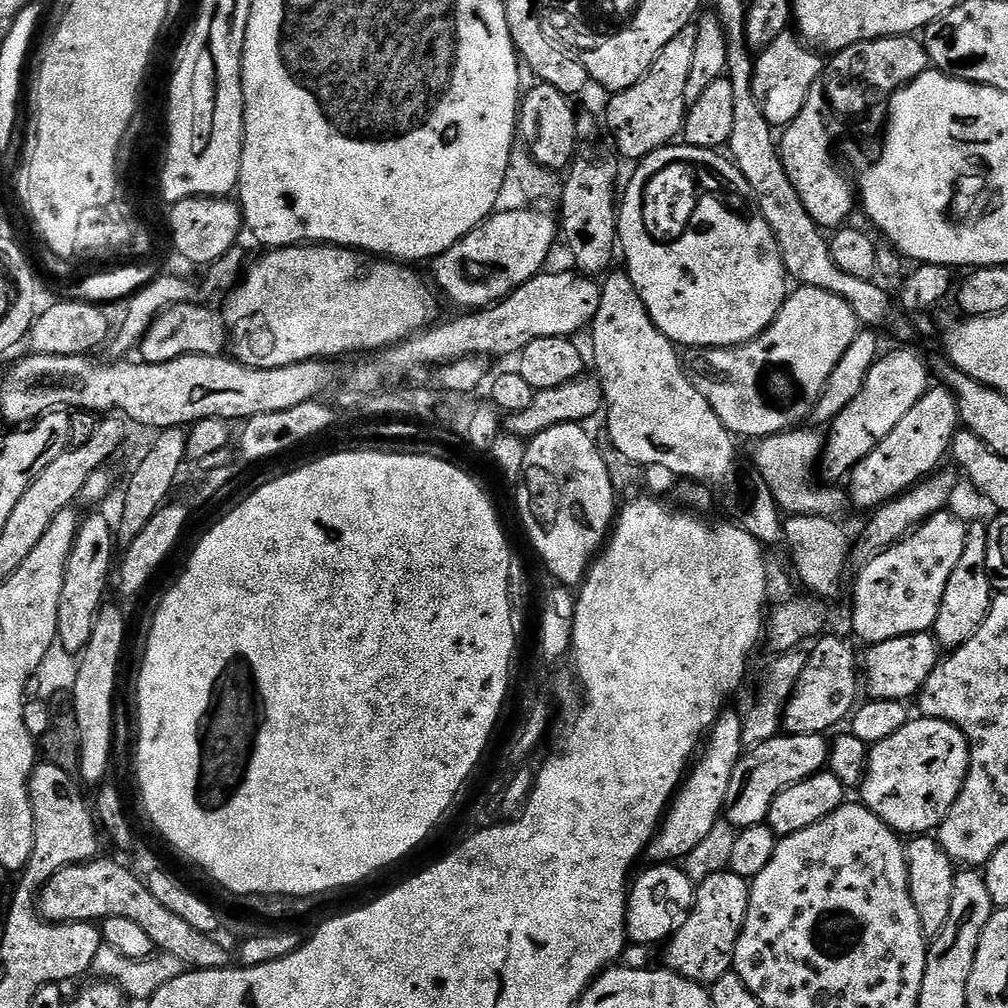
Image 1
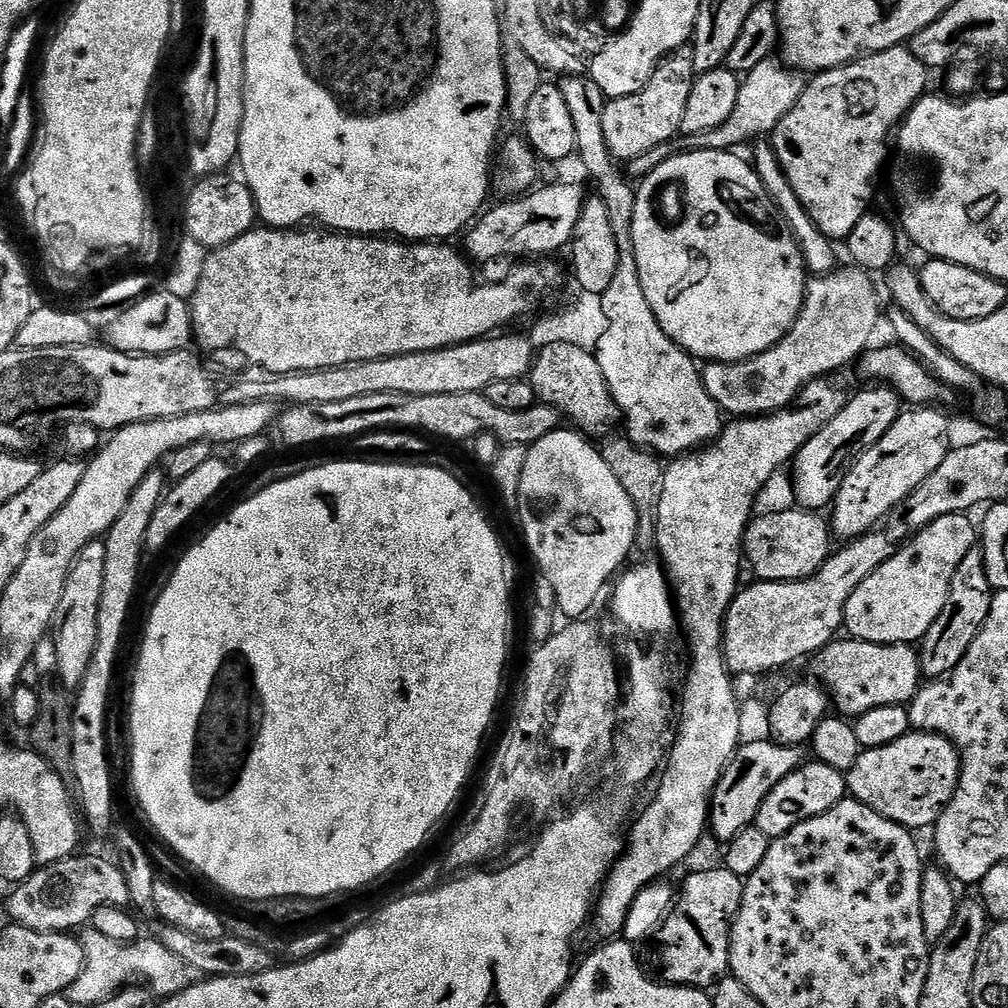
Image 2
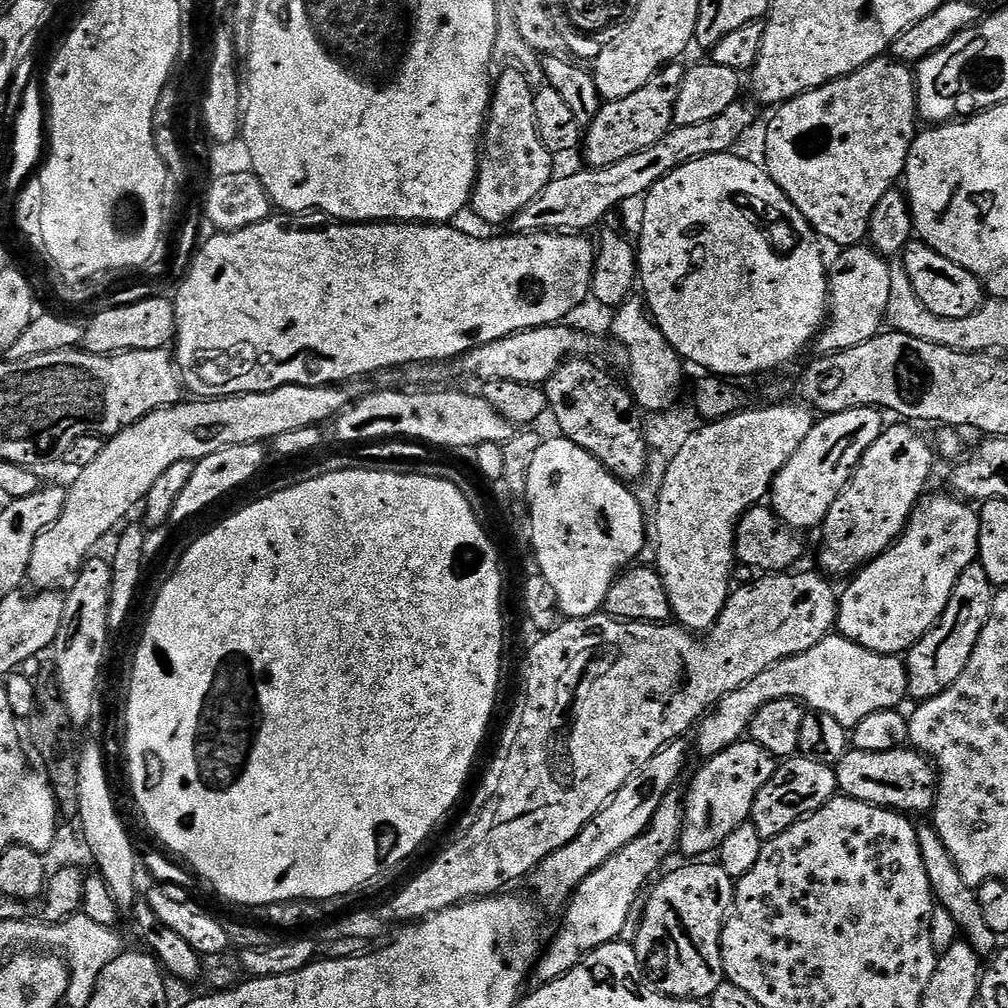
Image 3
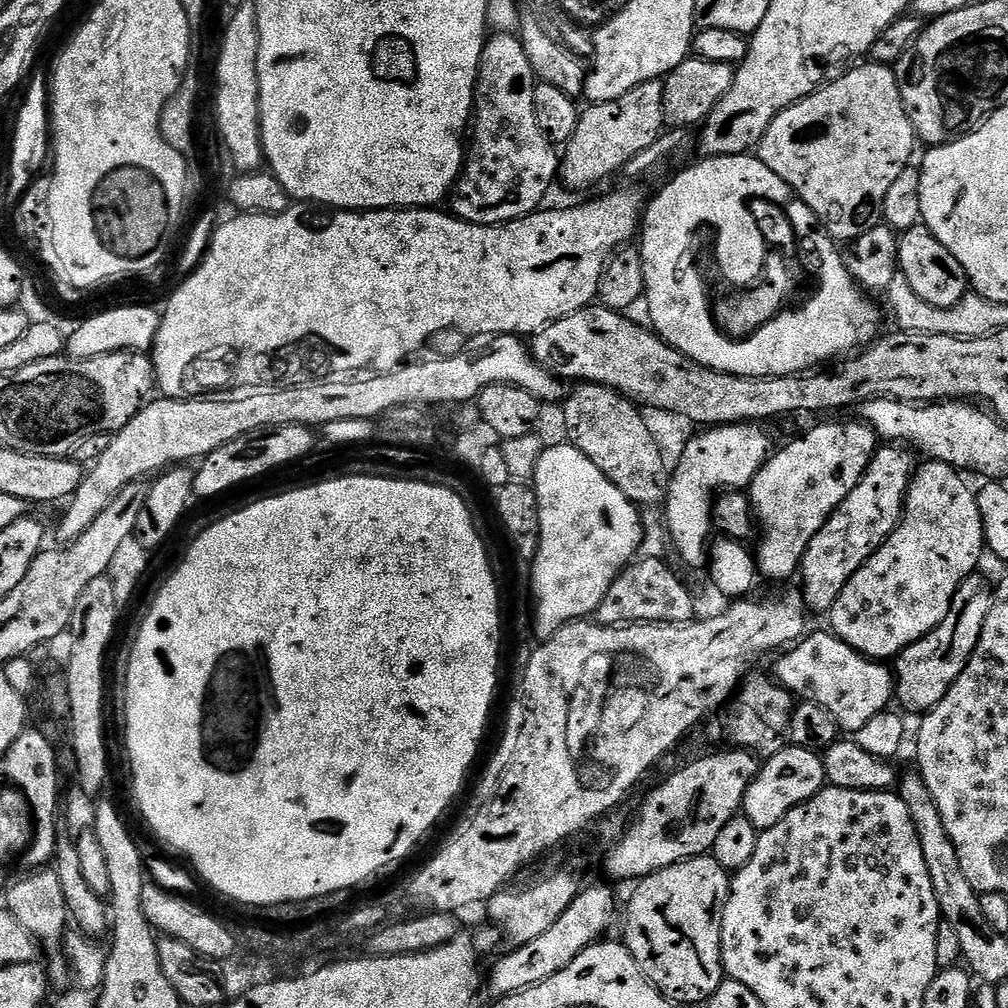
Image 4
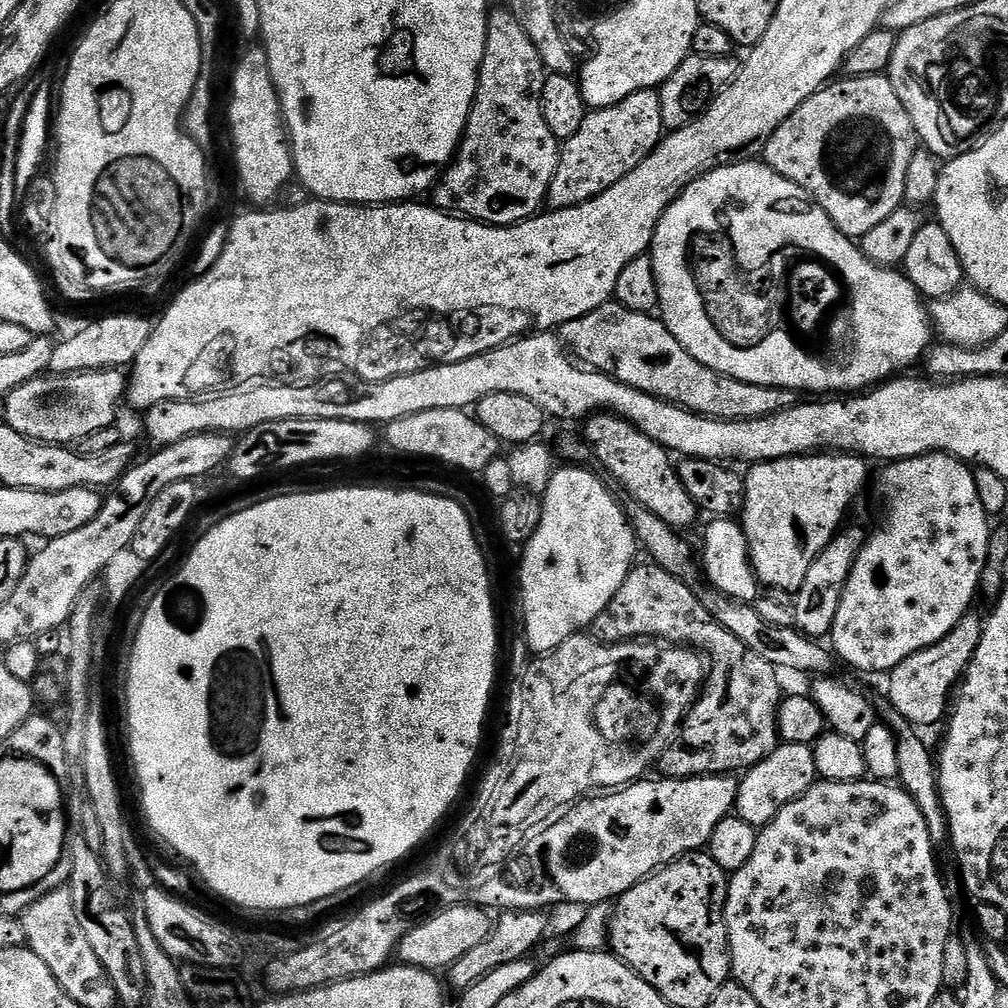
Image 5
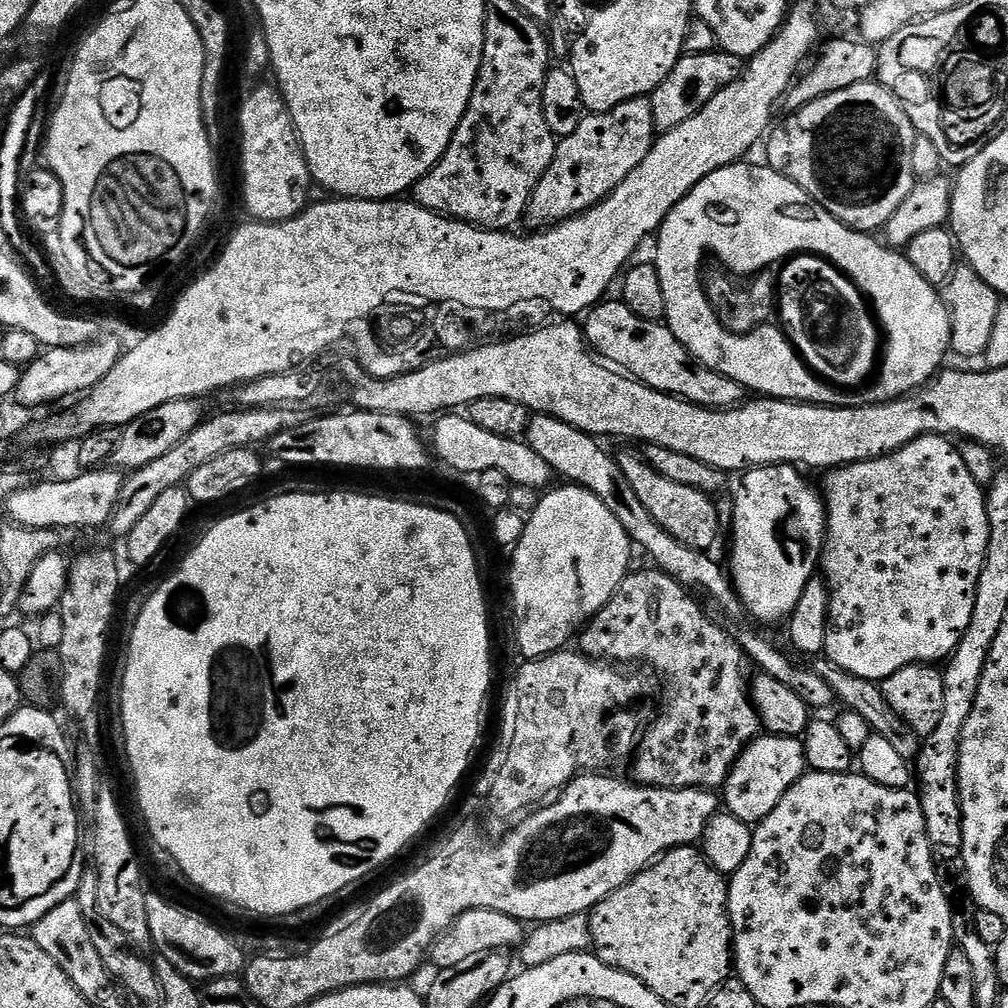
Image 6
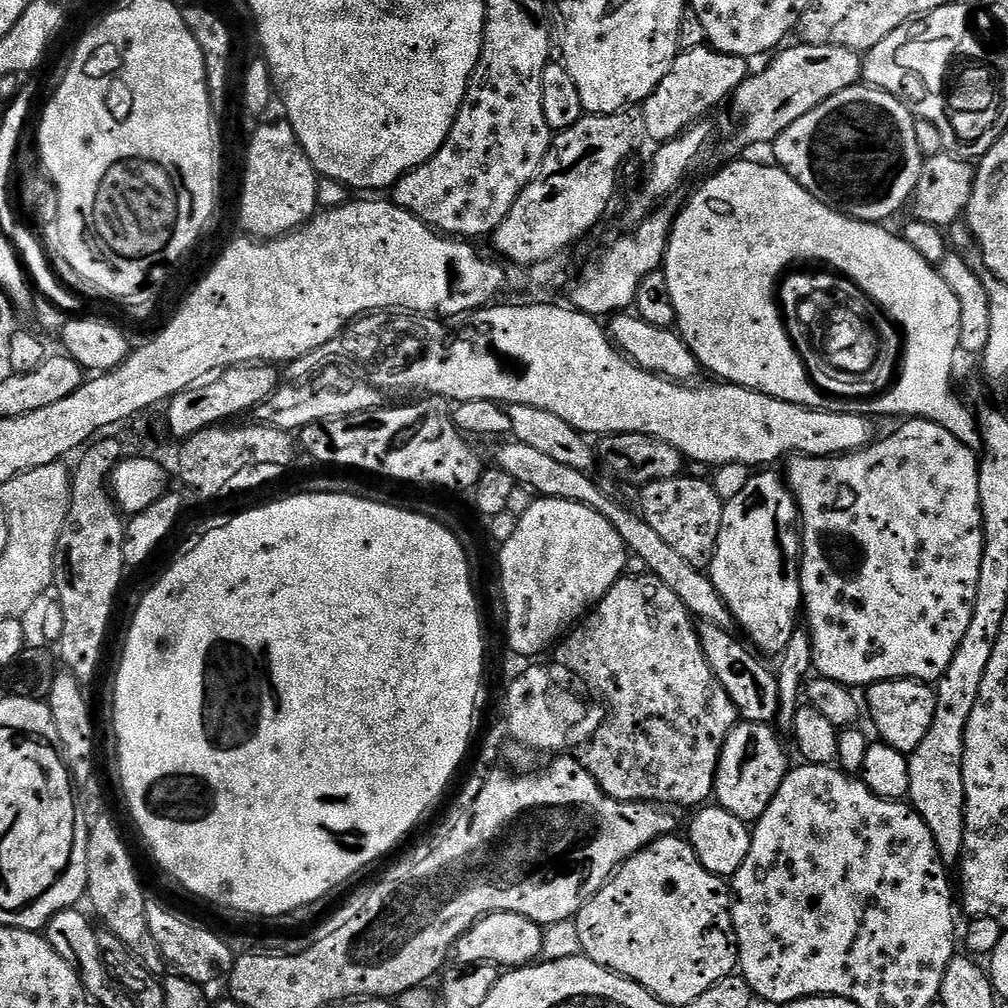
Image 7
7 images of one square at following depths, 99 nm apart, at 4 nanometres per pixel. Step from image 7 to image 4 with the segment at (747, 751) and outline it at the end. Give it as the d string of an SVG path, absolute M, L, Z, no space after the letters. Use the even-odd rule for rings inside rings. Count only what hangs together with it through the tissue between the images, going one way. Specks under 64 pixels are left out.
M789 746L767 757L744 795L742 814L756 829L763 830L782 822L790 810L814 798L825 787L824 762L809 748Z

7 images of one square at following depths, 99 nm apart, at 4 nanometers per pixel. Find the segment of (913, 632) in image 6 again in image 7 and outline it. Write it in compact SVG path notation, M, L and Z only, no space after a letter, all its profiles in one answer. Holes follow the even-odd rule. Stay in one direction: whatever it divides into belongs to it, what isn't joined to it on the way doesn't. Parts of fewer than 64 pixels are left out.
M908 418L903 421L904 424L897 432L889 434L885 440L877 439L875 442L863 448L861 452L845 452L842 456L802 456L793 455L787 461L788 476L786 475L786 483L791 490L792 495L796 498L796 506L800 509L800 520L802 521L802 555L800 558L800 589L804 595L802 601L802 612L808 621L807 627L812 633L812 667L825 680L833 680L839 684L849 686L867 686L869 684L877 684L883 680L923 680L925 682L935 682L939 680L942 674L946 674L946 670L950 666L954 654L958 650L962 638L966 638L966 630L970 627L972 618L972 607L976 602L976 591L978 590L978 578L982 570L982 550L984 549L984 523L982 522L982 506L978 494L978 482L980 481L980 465L978 456L971 448L967 448L962 442L958 442L958 438L954 438L954 434L950 434L950 430L946 430L942 426L938 426L933 420L921 420L919 418Z

